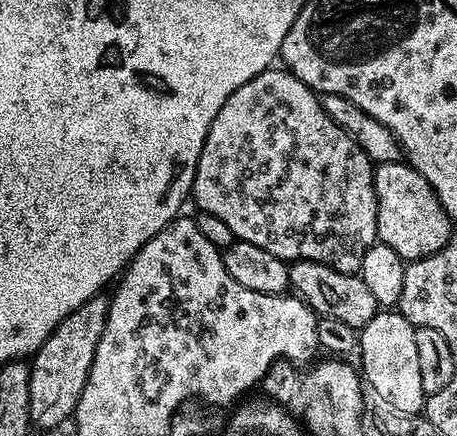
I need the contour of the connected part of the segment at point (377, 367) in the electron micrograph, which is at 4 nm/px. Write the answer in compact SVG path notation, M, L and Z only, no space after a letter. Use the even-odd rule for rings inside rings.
M383 309L376 313L357 335L358 366L370 394L372 391L375 399L385 401L400 413L410 415L422 412L425 398L421 389L415 328L398 309Z

